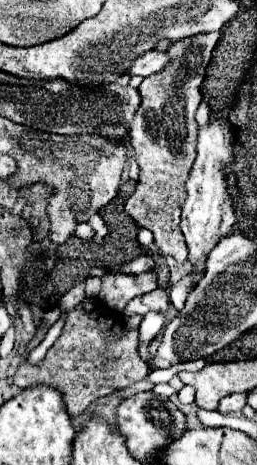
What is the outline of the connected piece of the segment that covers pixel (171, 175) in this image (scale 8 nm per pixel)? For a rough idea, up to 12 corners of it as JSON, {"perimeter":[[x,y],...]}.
{"perimeter":[[218,32],[170,46],[128,134],[140,170],[128,214],[186,260],[180,214],[194,112]]}

